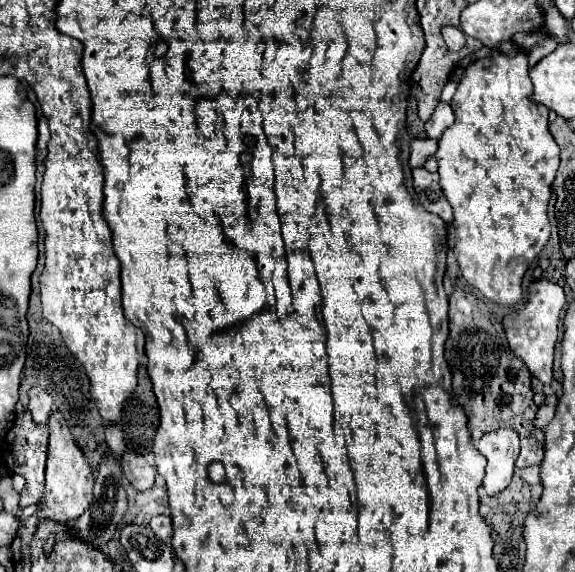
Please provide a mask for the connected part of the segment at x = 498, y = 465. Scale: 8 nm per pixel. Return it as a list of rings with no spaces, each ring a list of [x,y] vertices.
[[[497,429],[485,433],[475,447],[487,457],[483,489],[493,497],[511,483],[515,461],[519,455],[519,437],[513,429]]]

